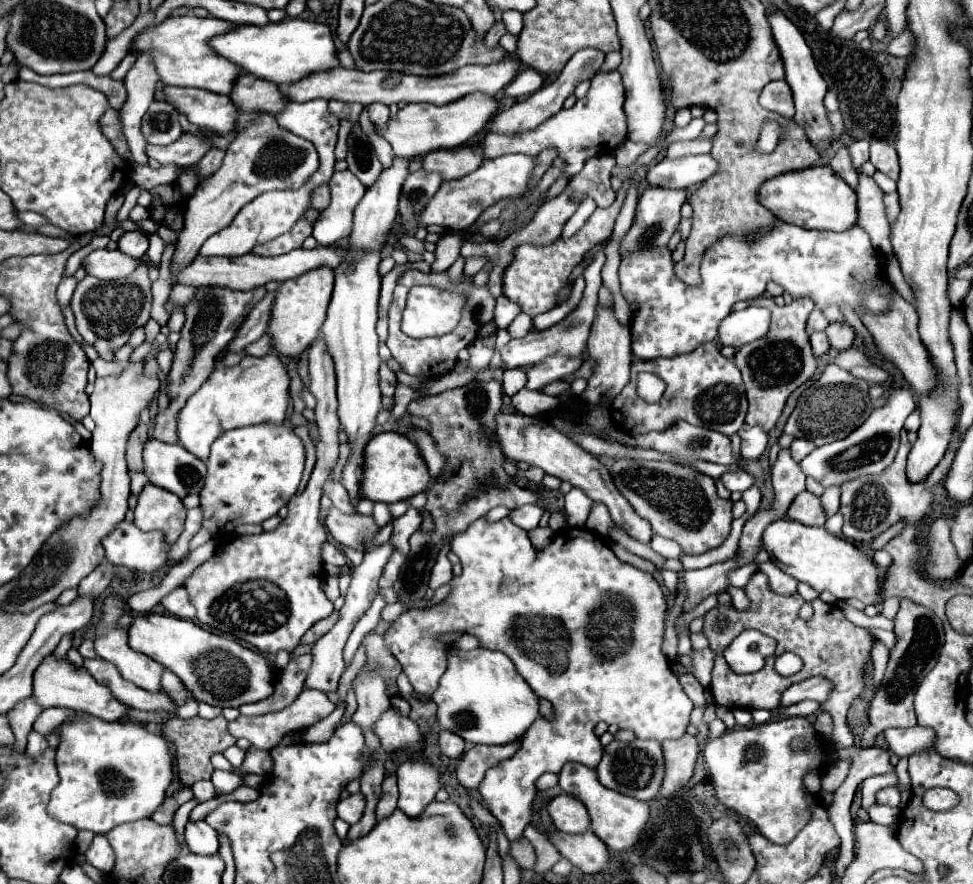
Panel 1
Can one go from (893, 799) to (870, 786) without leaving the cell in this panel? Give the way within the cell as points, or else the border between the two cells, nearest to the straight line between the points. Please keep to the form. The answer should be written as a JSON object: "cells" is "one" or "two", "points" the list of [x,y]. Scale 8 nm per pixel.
{"cells":"two","points":[[877,803],[876,795],[879,790],[889,787],[890,785],[896,786]]}

